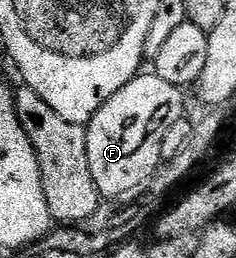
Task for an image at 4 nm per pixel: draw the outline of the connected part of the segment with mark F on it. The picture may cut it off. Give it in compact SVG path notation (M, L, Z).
M141 72L126 83L98 112L86 123L86 156L90 162L90 176L94 176L94 184L98 192L108 200L119 199L124 193L133 193L143 187L144 181L154 173L161 162L160 145L168 125L185 113L185 91L174 84L166 84L155 72Z

